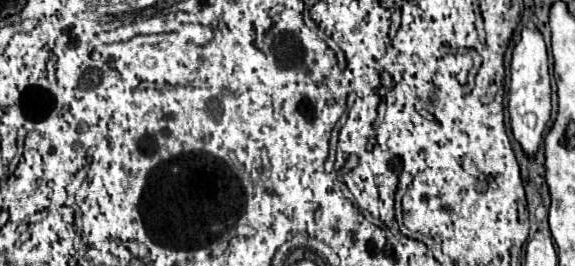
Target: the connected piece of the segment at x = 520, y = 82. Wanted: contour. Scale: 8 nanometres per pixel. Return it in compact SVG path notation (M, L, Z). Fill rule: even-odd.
M523 28L519 42L511 56L511 86L509 86L509 118L515 140L523 146L527 154L539 148L543 130L551 114L551 76L549 76L549 56L547 44L539 30Z

